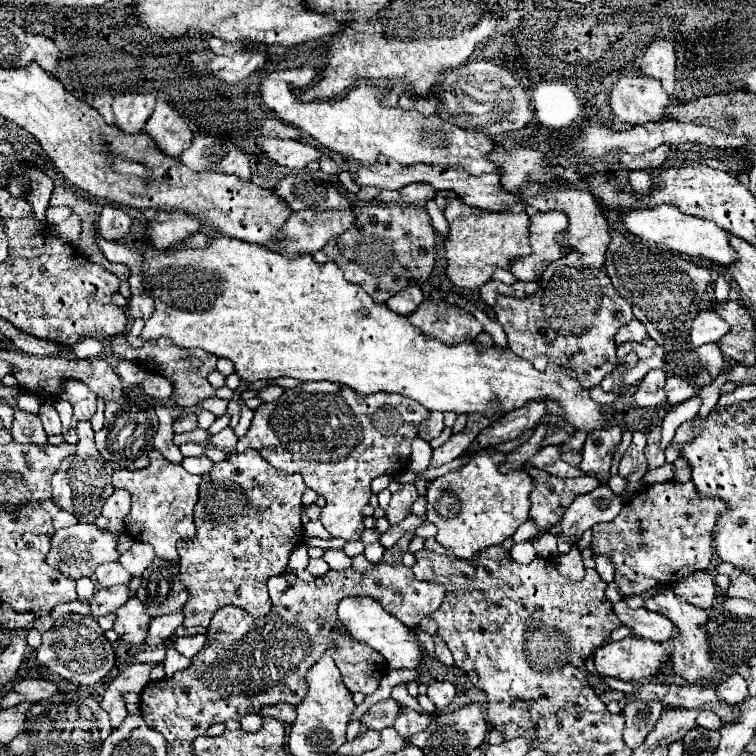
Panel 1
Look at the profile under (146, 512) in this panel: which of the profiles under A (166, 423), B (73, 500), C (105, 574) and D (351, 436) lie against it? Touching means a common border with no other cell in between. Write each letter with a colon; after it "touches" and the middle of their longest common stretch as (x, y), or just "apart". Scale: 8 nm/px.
A: touches (166, 457)
B: touches (112, 480)
C: apart
D: apart

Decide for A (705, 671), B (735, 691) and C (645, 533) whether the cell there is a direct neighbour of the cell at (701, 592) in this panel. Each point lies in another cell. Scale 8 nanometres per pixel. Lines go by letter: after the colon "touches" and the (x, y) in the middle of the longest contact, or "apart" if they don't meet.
A: touches (688, 601)
B: apart
C: touches (691, 573)

